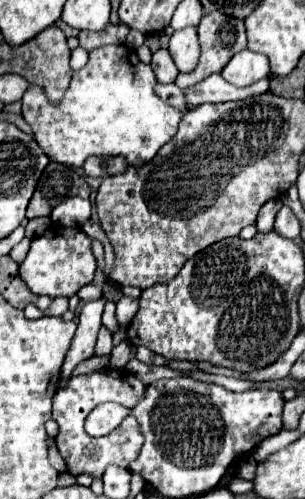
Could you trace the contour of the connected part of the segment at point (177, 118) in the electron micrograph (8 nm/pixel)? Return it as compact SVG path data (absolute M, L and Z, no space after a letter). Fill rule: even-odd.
M105 46L105 48L97 48L89 52L87 66L73 72L71 86L67 88L65 96L57 104L53 104L49 96L45 96L43 88L37 88L35 84L31 84L21 100L23 102L21 116L31 126L33 136L37 144L41 146L41 150L53 162L81 168L89 156L119 156L119 154L125 156L129 164L149 162L157 154L157 150L175 136L183 116L177 108L167 106L155 94L155 86L157 86L157 80L151 66L141 62L135 52L131 60L131 50L127 46Z

